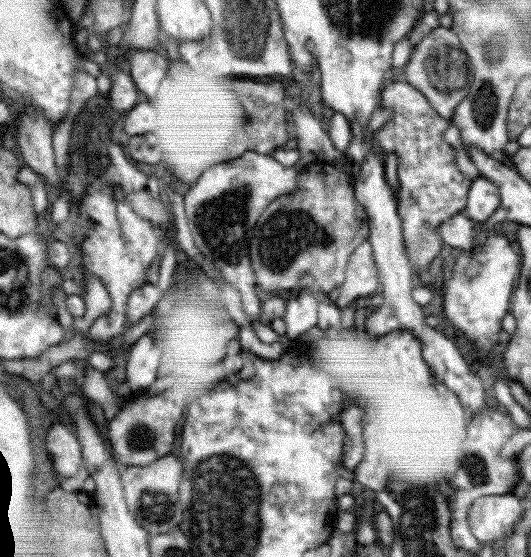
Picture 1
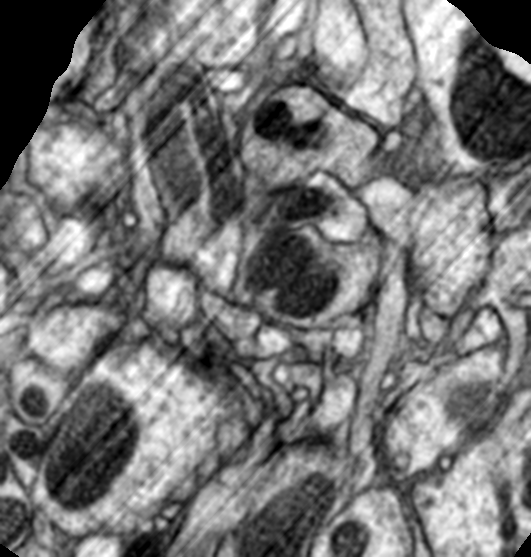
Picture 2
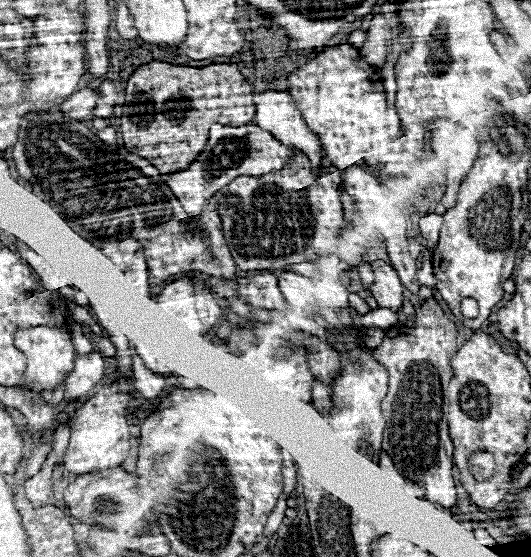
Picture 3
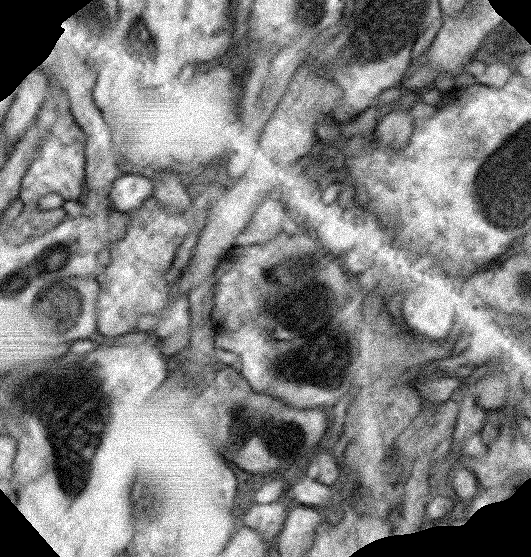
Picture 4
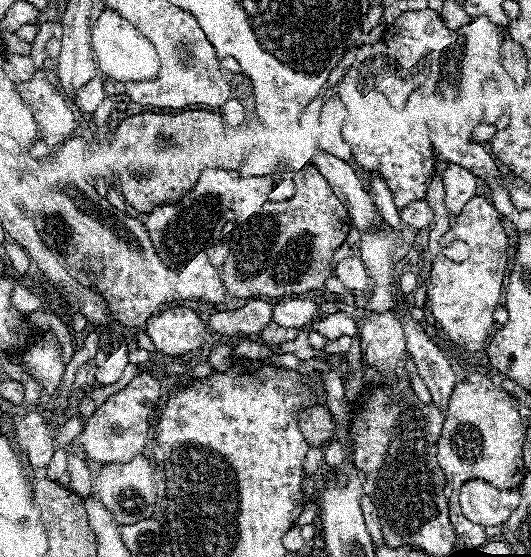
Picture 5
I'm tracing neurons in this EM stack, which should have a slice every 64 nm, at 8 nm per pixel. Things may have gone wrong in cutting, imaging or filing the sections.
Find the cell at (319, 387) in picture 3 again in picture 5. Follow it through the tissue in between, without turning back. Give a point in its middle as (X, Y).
(314, 456)

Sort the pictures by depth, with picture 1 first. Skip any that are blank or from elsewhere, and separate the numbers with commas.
1, 4, 5, 2, 3

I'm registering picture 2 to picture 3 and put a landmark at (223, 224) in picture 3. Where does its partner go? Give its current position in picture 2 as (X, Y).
(243, 252)

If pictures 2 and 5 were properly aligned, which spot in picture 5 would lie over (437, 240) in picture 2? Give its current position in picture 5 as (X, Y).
(368, 139)

